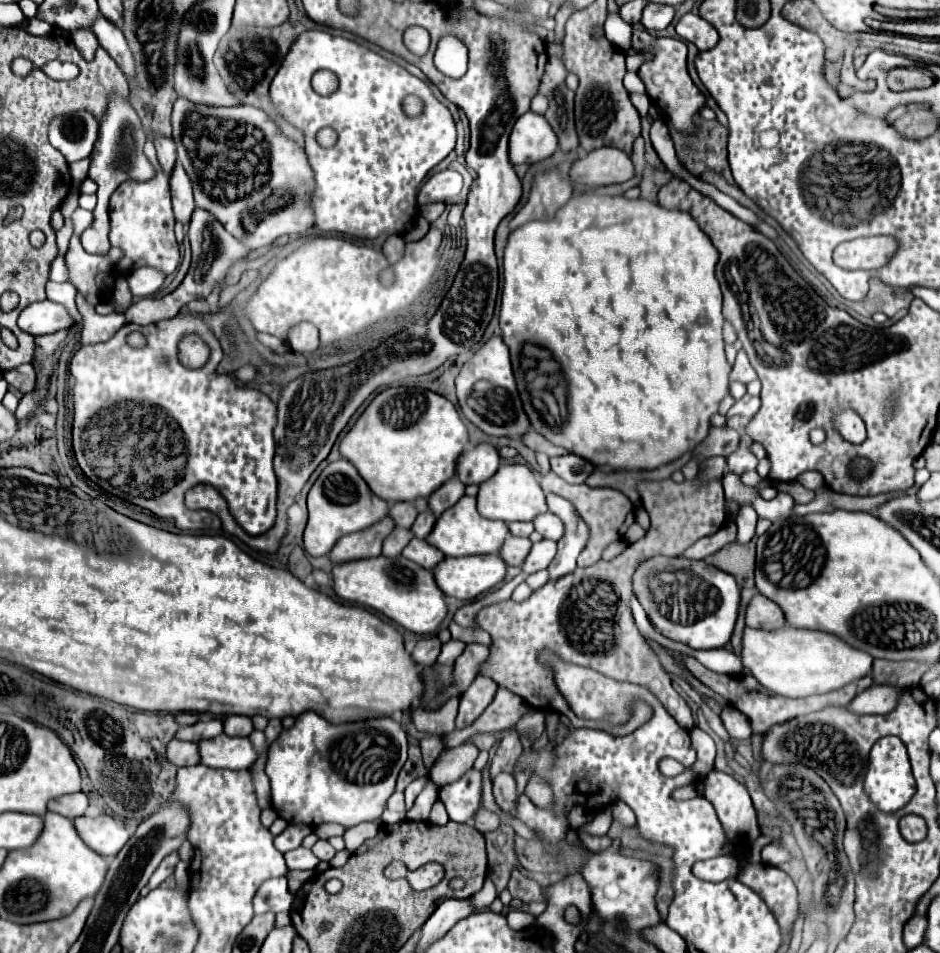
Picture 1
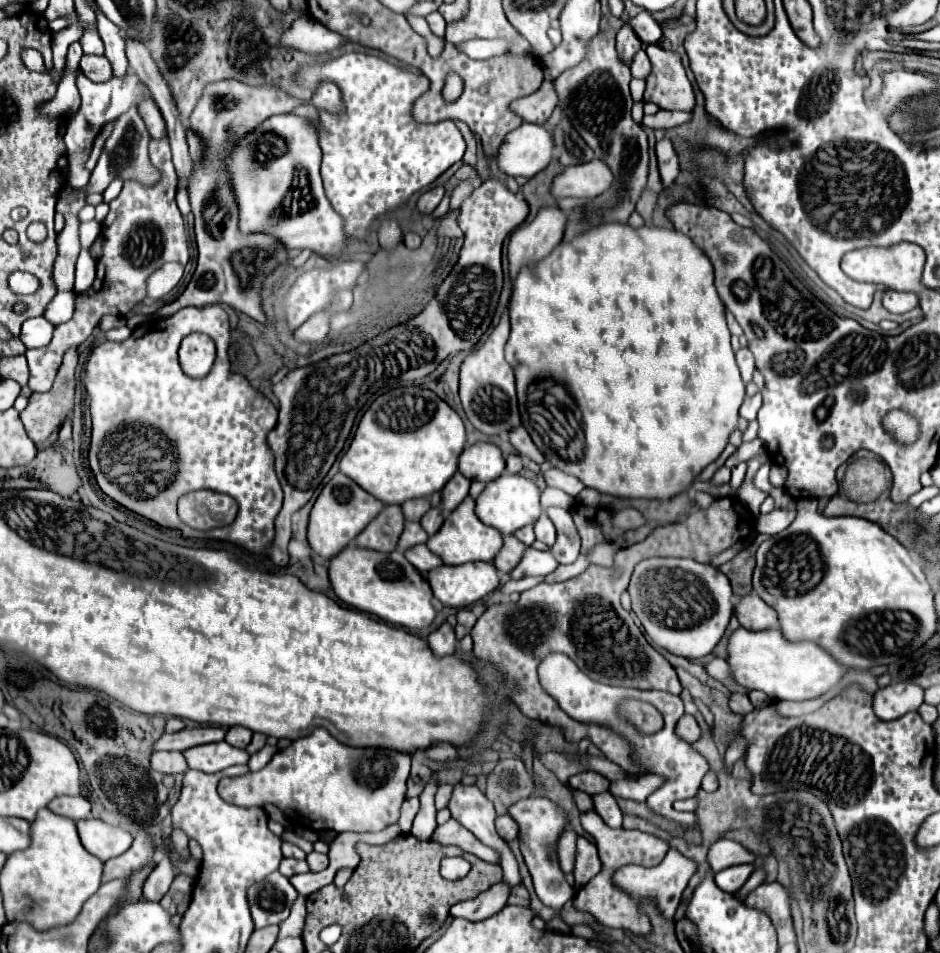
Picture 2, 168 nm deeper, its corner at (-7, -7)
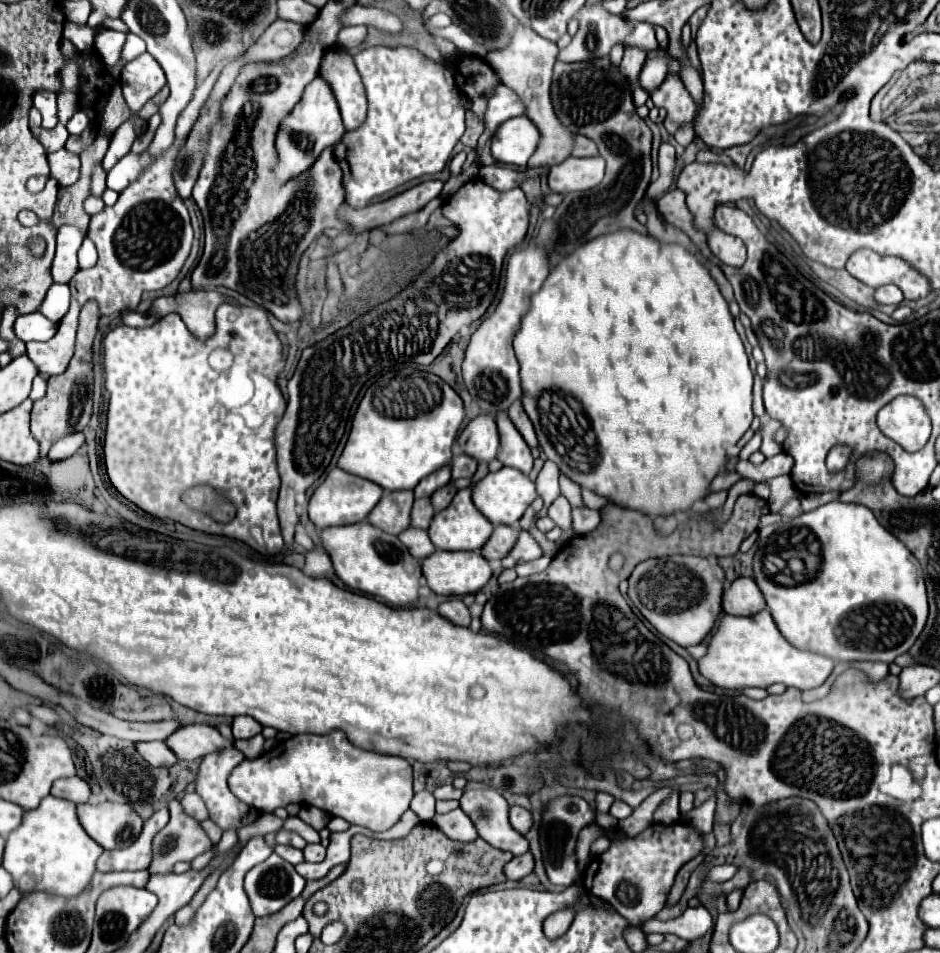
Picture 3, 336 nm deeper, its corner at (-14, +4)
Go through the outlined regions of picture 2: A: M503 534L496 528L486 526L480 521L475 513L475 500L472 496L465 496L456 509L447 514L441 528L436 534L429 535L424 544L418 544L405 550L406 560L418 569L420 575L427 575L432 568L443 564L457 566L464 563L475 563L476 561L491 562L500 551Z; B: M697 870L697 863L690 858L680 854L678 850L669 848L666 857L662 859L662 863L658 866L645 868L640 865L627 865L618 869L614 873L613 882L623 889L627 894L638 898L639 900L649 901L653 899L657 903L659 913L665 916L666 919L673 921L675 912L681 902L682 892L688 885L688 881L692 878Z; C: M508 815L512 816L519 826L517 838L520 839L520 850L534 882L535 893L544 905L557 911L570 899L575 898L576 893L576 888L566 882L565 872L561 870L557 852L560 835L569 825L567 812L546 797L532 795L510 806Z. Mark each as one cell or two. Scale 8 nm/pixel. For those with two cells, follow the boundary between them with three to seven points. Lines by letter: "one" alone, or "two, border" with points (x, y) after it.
A: two, border (425, 543), (433, 553), (443, 563)
B: one
C: one

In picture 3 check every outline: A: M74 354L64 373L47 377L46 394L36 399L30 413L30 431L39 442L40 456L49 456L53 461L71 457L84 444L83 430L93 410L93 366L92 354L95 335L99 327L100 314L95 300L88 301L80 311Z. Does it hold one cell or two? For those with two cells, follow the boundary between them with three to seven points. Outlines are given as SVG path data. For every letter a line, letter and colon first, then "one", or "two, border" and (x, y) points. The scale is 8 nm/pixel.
A: two, border (81, 432), (73, 431), (61, 436), (49, 448), (48, 455)

